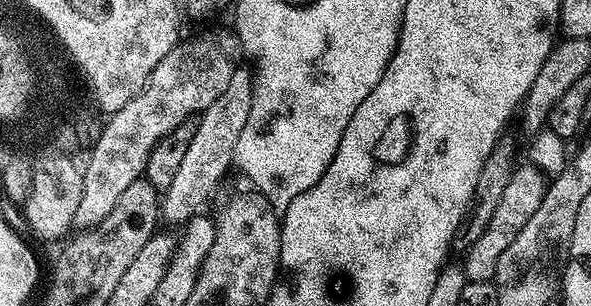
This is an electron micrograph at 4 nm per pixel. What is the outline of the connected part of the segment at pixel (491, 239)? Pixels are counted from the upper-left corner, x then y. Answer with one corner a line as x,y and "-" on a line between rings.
533,165
515,166
512,177
504,189
504,197
500,201
500,205
496,205
496,213
492,213
492,221
488,225
488,229
484,229
484,233
476,241
476,245
472,245
464,253
464,259
466,259
464,270
469,282
488,283
495,278
500,256
506,252
512,241
516,241
520,229
528,224
532,213
539,208
544,199
547,184
547,176
542,173
540,168

